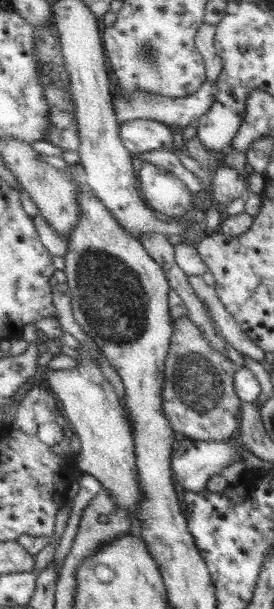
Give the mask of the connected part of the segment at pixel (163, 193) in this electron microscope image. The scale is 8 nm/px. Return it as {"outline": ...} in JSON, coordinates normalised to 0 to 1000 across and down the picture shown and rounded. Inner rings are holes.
{"outline":[[[555,268],[511,269],[522,319],[584,351],[661,356],[708,340],[704,315],[635,284]]]}

